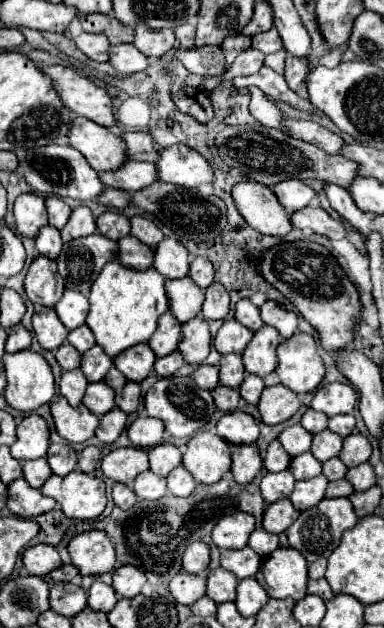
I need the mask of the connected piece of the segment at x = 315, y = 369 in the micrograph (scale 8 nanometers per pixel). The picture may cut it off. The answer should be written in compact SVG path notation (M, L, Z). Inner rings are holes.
M296 332L292 338L282 340L278 350L278 366L276 366L276 374L280 376L280 384L284 384L286 388L290 388L294 394L302 396L308 394L312 390L316 390L324 378L324 362L318 354L318 344L316 338L304 332Z

